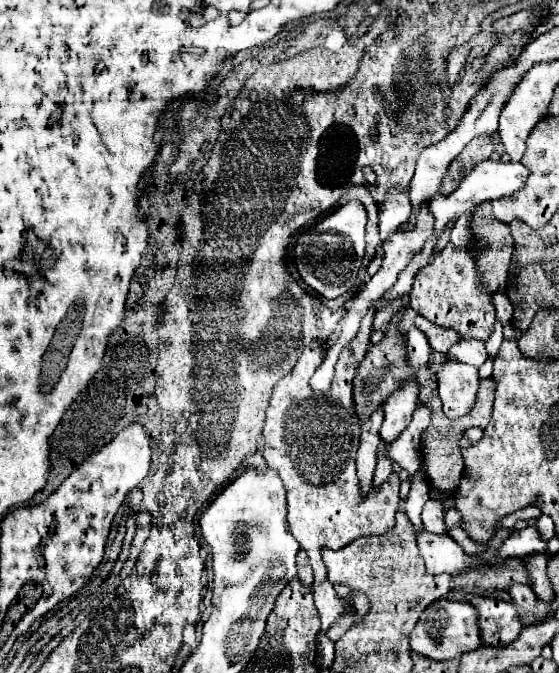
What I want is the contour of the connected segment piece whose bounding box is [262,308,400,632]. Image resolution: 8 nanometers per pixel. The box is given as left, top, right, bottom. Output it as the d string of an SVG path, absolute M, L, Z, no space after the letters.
M374 308L368 310L358 334L350 340L348 346L342 348L330 390L316 392L308 386L308 380L326 358L328 344L318 340L304 348L292 372L276 384L262 432L266 464L280 474L286 488L290 532L300 542L300 548L306 550L312 562L314 606L322 618L324 632L330 628L334 618L348 608L344 608L342 600L340 606L330 606L326 602L326 588L332 588L332 584L326 578L324 562L320 560L320 548L326 546L338 550L340 546L348 546L348 542L360 536L386 534L394 528L394 516L400 506L398 474L393 472L380 488L374 486L374 494L364 494L360 490L360 480L356 478L354 464L360 436L360 420L354 412L352 378L368 352L374 312Z

